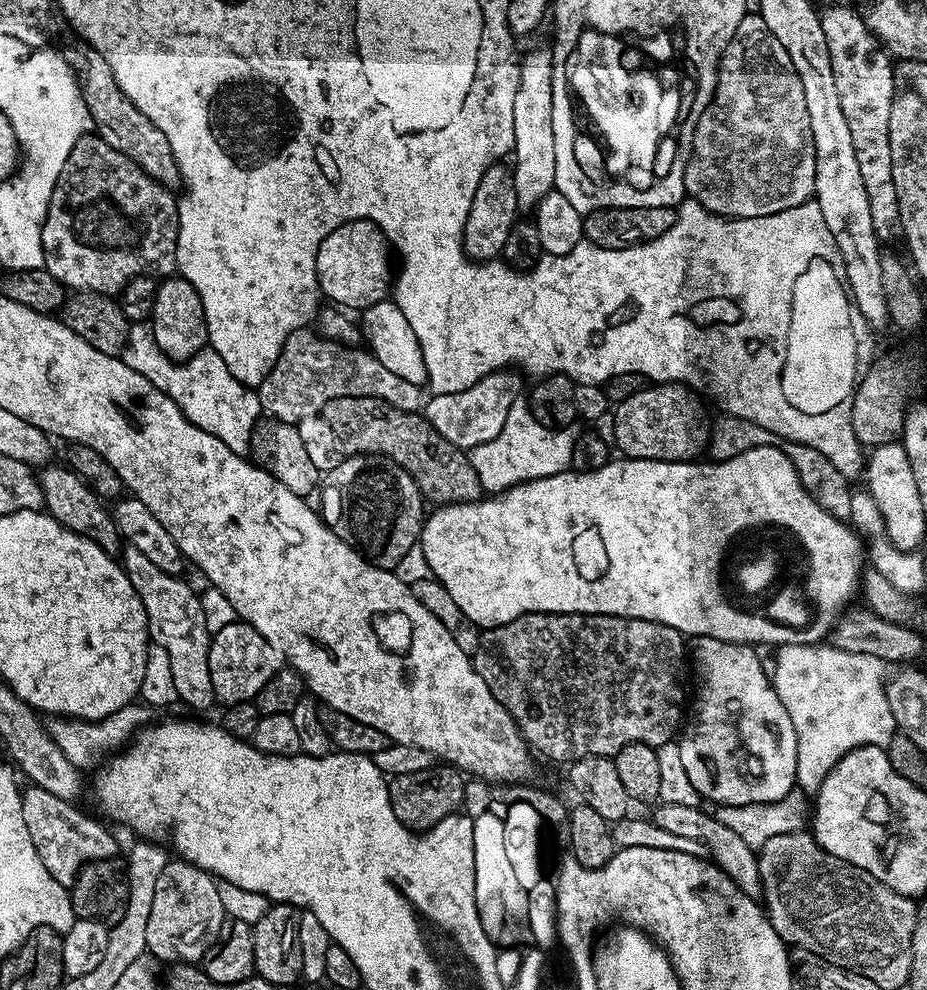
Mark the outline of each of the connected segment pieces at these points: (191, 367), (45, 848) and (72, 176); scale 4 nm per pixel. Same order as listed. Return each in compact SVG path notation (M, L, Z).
M136 322L128 329L128 342L122 359L126 366L130 366L130 370L142 374L154 387L165 392L179 406L187 420L194 422L194 426L226 442L235 456L249 455L254 418L262 412L260 397L253 389L238 382L230 370L226 370L226 362L222 362L222 358L218 358L211 347L205 346L187 362L177 362L161 350L147 323Z
M35 786L25 787L20 801L22 818L26 818L26 826L30 830L34 850L38 850L38 858L42 858L42 866L50 870L50 874L58 883L70 886L87 864L99 860L111 860L117 855L115 838L102 825L87 820L75 808L77 806L75 803L50 794L50 790L42 790Z
M95 134L83 136L70 150L70 154L65 156L61 166L60 173L56 179L56 185L52 195L48 197L48 206L43 209L44 225L42 226L42 250L44 251L44 267L48 273L54 277L59 284L64 285L65 289L75 290L77 293L95 292L99 295L109 298L115 297L120 293L135 276L151 276L153 278L168 278L173 275L172 272L178 265L176 256L176 229L178 227L178 200L177 197L159 184L156 180L151 180L148 175L130 158L118 154L105 140L100 139Z

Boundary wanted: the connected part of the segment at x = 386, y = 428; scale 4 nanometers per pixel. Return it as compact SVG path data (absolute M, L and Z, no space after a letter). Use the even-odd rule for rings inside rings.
M369 396L334 398L322 413L334 434L344 444L348 454L375 454L387 456L400 464L416 479L420 495L432 506L461 504L479 500L482 496L480 479L472 465L472 457L463 448L456 448L423 415L403 412L385 400Z

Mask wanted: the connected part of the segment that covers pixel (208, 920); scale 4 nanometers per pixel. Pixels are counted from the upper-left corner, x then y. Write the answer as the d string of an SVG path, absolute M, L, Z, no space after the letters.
M179 858L169 859L162 870L158 882L154 882L154 902L150 905L150 919L146 921L146 949L157 961L200 962L204 954L220 933L220 927L226 917L222 910L222 901L218 899L216 880L211 872L203 872L197 864L190 864Z

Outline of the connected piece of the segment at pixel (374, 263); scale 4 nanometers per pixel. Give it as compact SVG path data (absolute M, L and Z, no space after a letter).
M370 220L351 221L339 229L339 236L341 241L332 238L321 244L316 255L315 283L317 285L320 283L320 292L328 302L341 309L363 310L374 306L390 292L390 272L388 276L390 245L380 233L380 229Z

